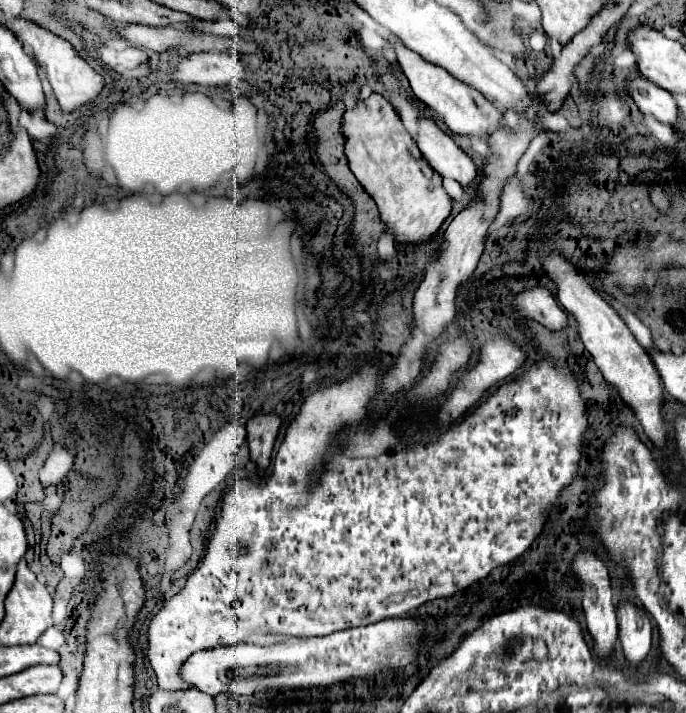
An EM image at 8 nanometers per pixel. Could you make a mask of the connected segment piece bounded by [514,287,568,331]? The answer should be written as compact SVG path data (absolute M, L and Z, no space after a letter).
M544 287L516 295L514 307L522 317L532 317L534 321L552 331L564 329L568 323L566 313L556 305L556 301L550 297L550 291L546 291Z

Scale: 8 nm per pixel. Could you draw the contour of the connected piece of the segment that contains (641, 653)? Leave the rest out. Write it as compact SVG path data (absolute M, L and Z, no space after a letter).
M622 601L618 605L618 623L620 623L618 637L622 643L624 657L630 667L638 667L650 651L652 643L650 619L642 609L632 607L628 601Z

